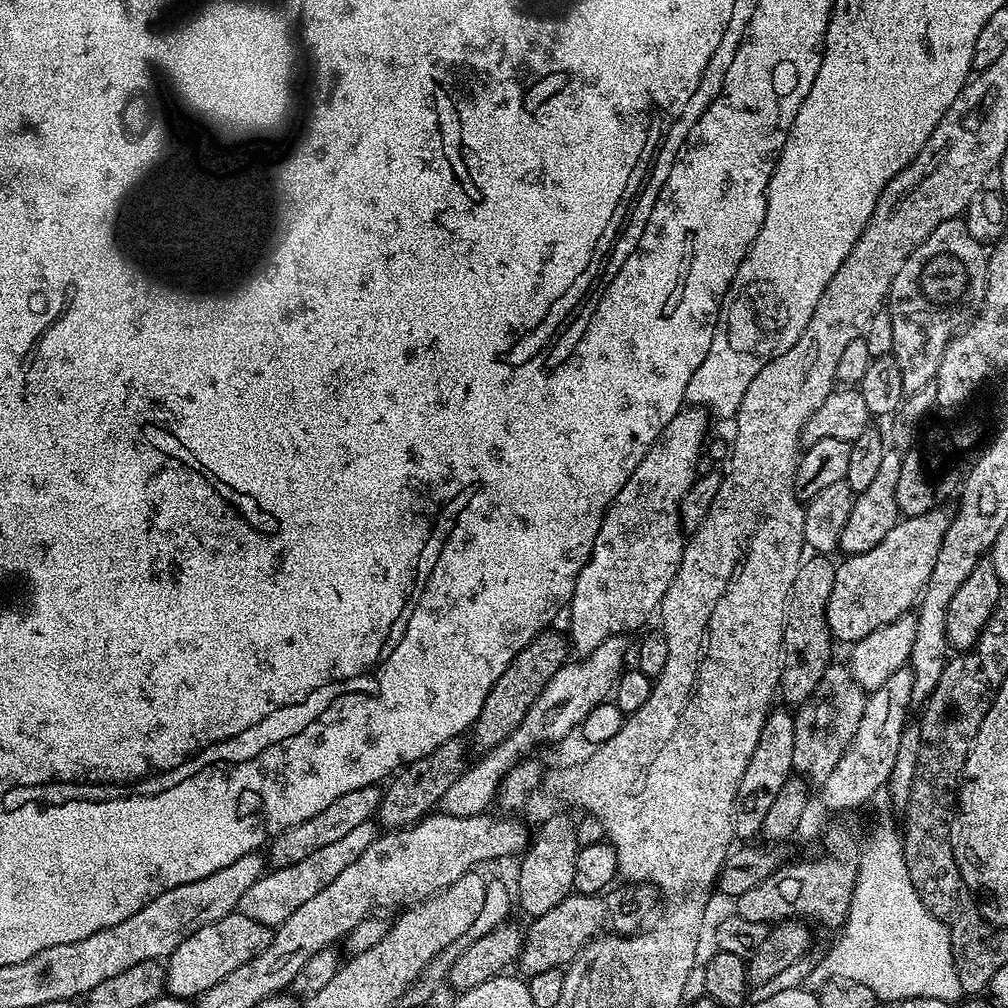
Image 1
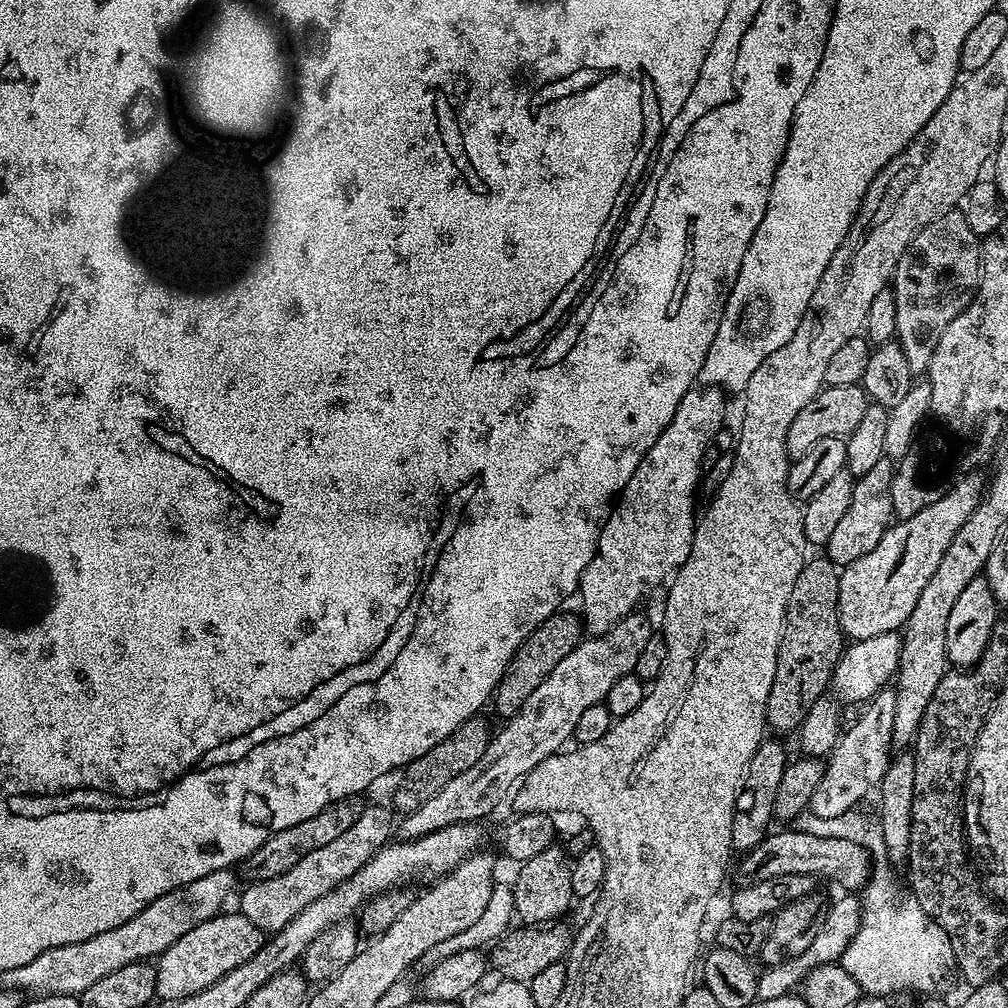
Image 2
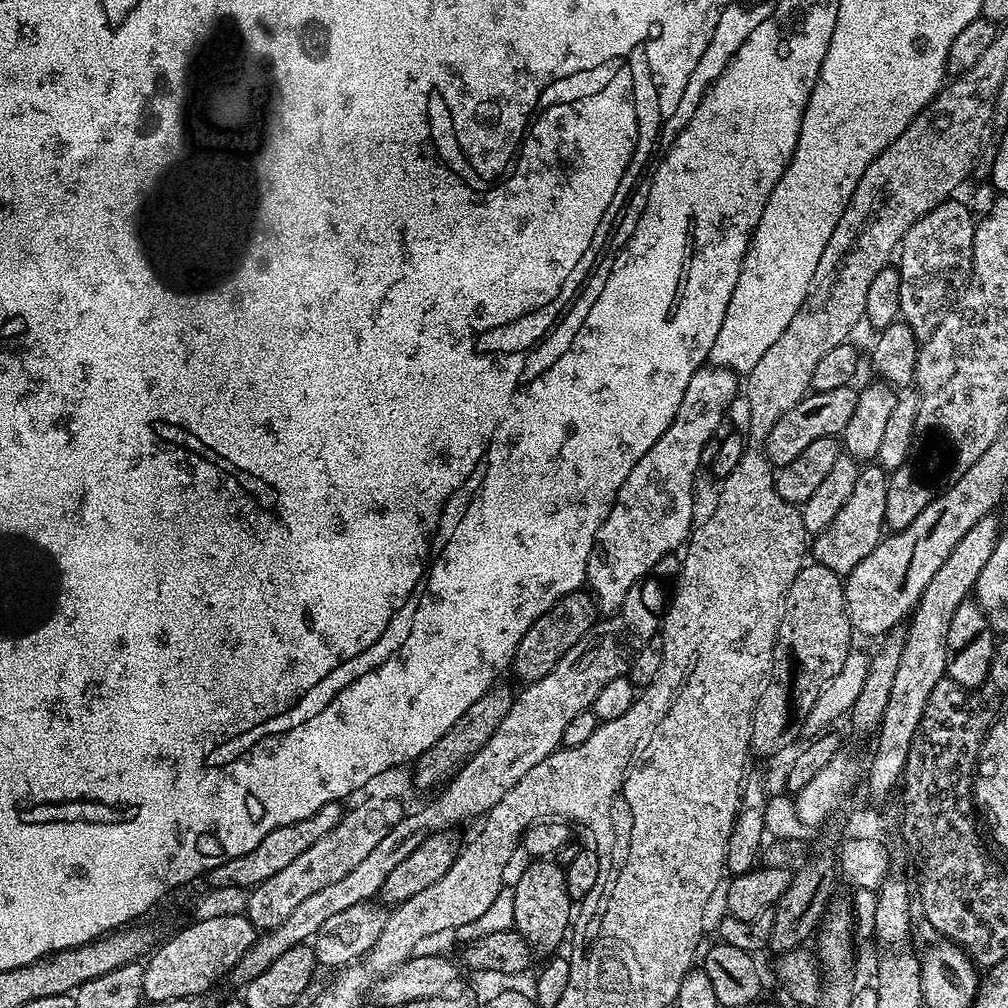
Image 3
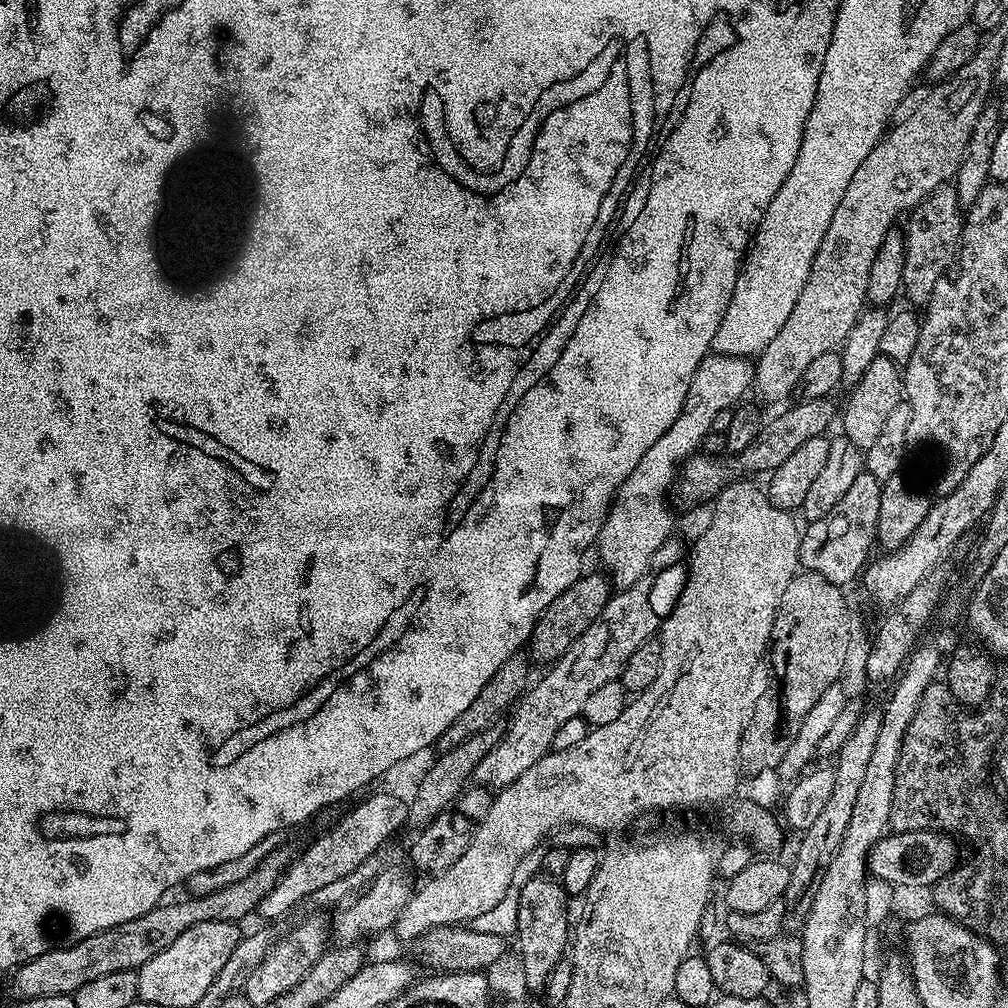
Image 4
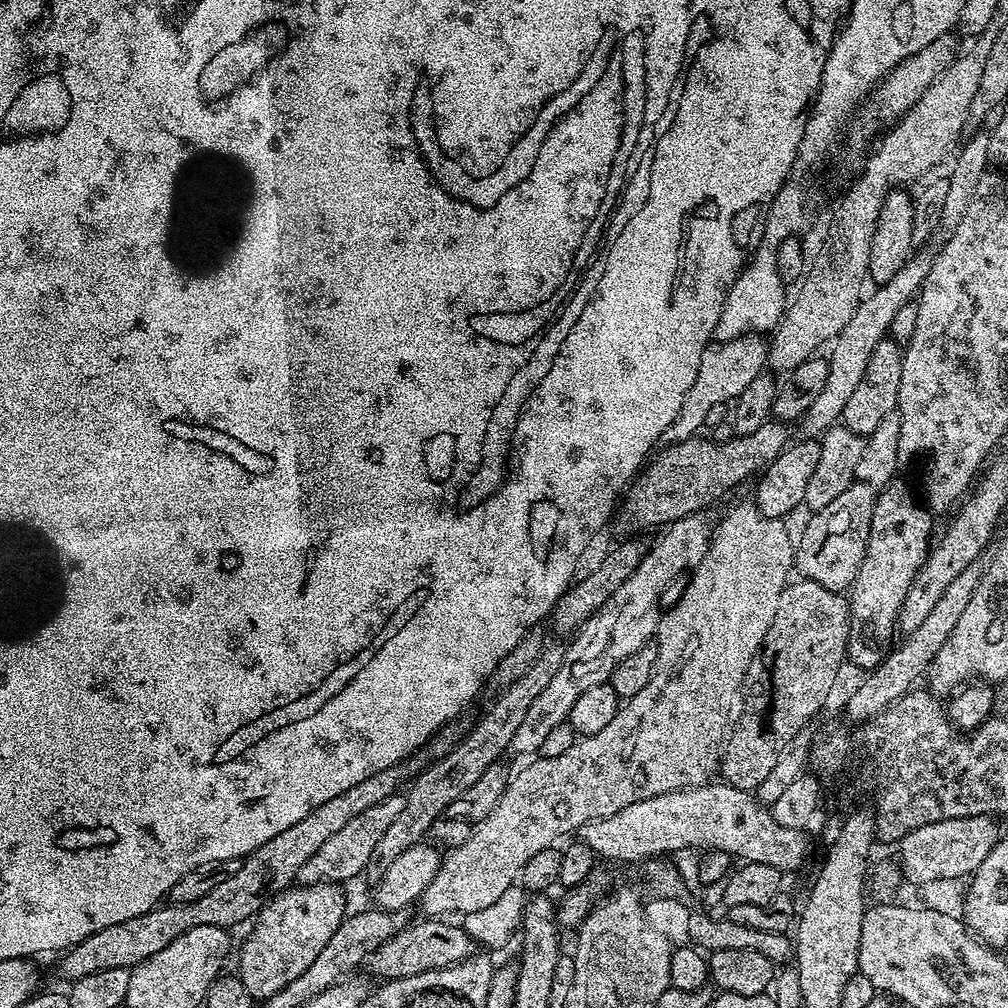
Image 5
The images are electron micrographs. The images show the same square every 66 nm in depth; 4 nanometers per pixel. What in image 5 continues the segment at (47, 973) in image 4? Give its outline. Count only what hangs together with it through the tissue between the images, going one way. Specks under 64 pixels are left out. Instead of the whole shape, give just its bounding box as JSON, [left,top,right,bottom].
[59,767,400,981]

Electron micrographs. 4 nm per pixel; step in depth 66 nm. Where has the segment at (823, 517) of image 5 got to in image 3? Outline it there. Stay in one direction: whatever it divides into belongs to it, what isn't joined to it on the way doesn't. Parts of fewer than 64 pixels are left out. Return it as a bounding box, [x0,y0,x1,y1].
[810,462,889,574]

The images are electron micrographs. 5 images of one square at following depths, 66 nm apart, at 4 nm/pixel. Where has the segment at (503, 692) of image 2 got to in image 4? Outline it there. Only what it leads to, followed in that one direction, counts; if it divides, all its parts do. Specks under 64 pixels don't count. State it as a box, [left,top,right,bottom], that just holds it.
[528,571,612,666]

